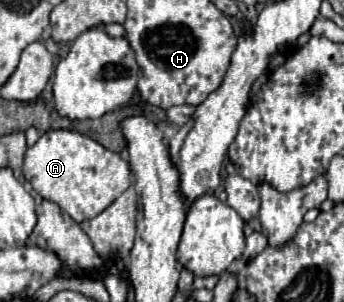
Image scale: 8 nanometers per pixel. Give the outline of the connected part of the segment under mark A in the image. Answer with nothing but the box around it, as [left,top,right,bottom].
[24,129,130,223]

